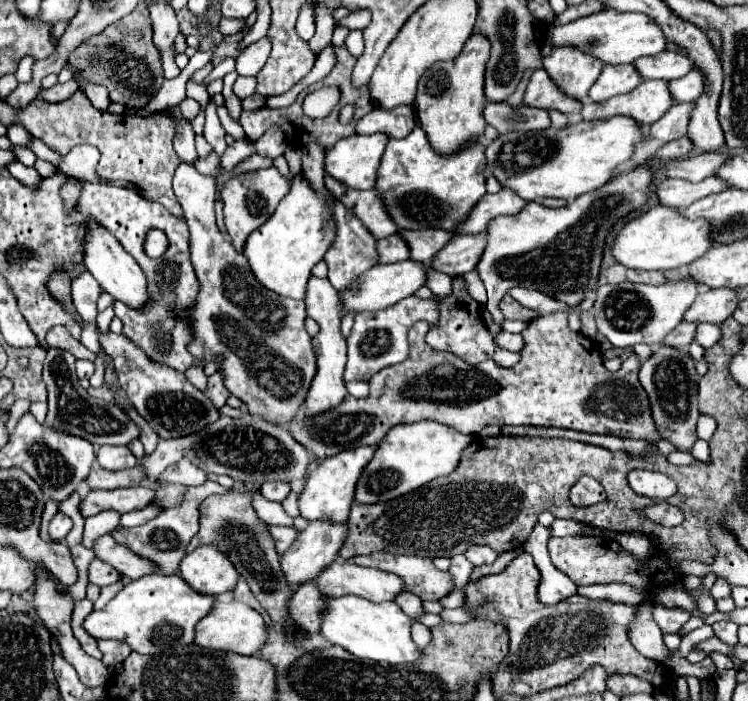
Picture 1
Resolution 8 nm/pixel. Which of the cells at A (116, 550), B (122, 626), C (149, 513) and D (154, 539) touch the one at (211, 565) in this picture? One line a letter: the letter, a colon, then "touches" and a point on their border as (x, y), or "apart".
A: apart
B: touches (193, 587)
C: apart
D: touches (180, 562)

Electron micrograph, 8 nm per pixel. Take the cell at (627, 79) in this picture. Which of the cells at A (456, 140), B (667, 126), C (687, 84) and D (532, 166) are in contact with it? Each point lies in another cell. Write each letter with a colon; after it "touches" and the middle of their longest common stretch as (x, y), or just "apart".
A: apart
B: apart
C: apart
D: apart

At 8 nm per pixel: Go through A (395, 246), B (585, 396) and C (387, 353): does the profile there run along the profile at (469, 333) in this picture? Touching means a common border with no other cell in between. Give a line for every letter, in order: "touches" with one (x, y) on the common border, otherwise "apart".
A: apart
B: touches (451, 351)
C: touches (437, 310)

